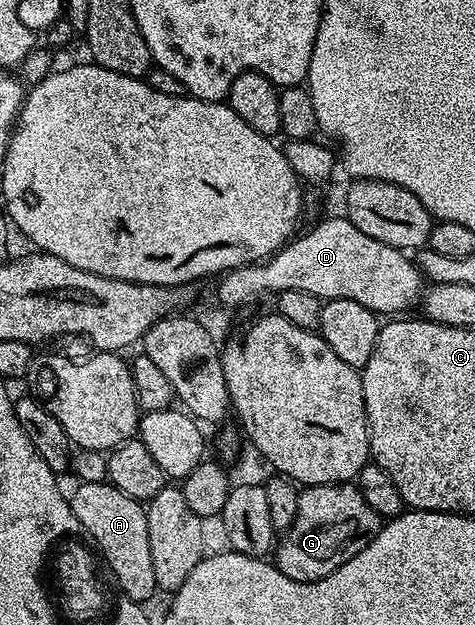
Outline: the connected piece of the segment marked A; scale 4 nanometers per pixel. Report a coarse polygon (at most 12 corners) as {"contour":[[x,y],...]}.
{"contour":[[79,482],[71,511],[114,585],[157,594],[144,503]]}

